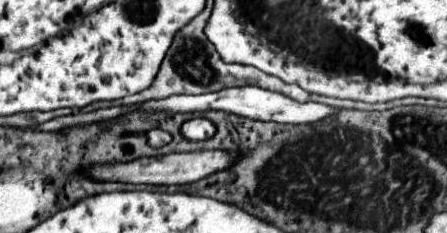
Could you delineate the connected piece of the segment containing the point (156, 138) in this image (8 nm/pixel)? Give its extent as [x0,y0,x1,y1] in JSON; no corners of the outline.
[147,128,171,148]

